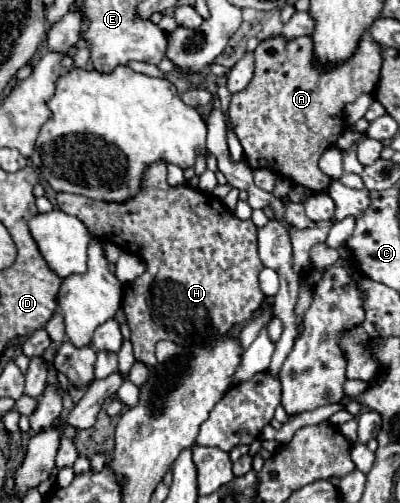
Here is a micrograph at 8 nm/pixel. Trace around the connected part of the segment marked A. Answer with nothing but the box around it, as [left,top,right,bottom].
[228,34,384,190]

